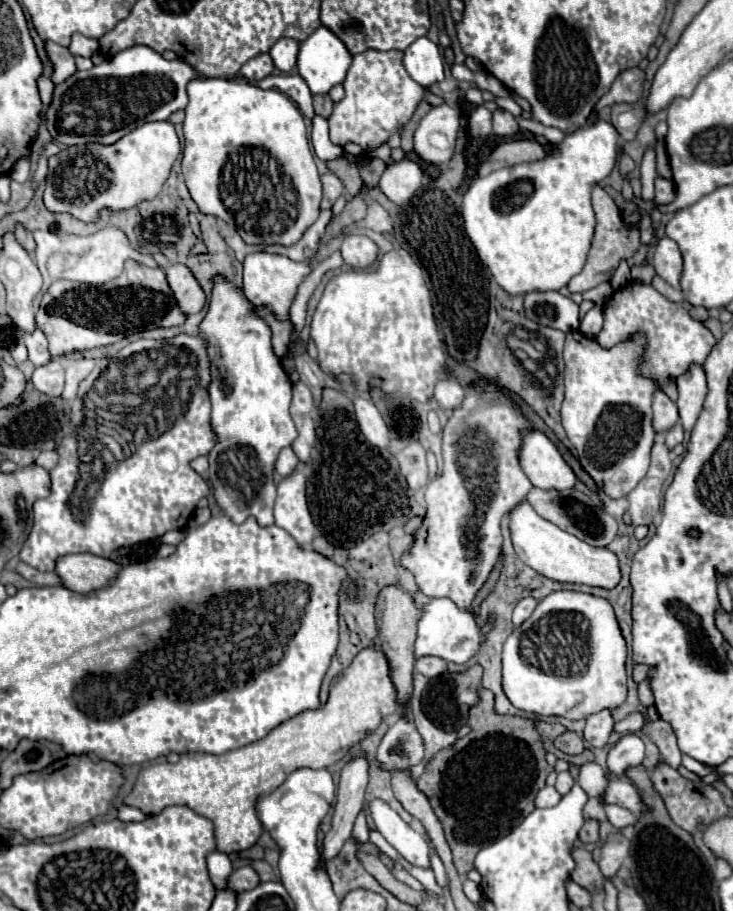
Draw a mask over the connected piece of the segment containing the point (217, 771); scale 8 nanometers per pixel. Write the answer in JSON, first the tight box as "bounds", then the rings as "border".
{"bounds":[125,645,399,853],"border":[[[373,645],[365,647],[355,655],[353,663],[333,679],[325,705],[295,715],[275,727],[267,737],[241,749],[223,755],[185,753],[175,765],[153,763],[139,771],[131,795],[125,797],[125,805],[137,807],[147,815],[159,813],[169,805],[187,805],[213,821],[219,851],[233,853],[249,849],[263,833],[255,809],[261,795],[273,793],[295,769],[325,769],[341,761],[351,747],[359,745],[387,715],[397,711],[399,703],[391,679],[391,665],[383,651]]]}

